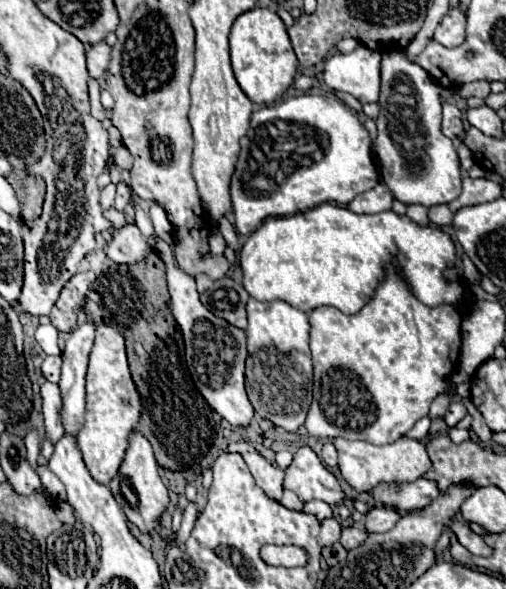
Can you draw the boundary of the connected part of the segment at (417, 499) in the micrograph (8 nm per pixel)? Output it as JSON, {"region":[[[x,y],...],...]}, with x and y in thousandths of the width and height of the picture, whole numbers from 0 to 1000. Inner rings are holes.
{"region":[[[824,813],[816,820],[753,820],[741,823],[729,840],[745,854],[777,861],[789,871],[808,871],[848,861],[864,847],[868,830],[856,817]]]}

